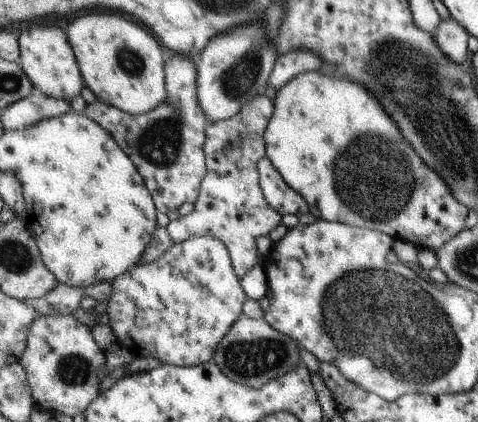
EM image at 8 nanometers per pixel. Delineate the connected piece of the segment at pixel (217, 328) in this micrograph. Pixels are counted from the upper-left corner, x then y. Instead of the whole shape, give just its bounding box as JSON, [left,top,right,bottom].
[108,235,248,367]

